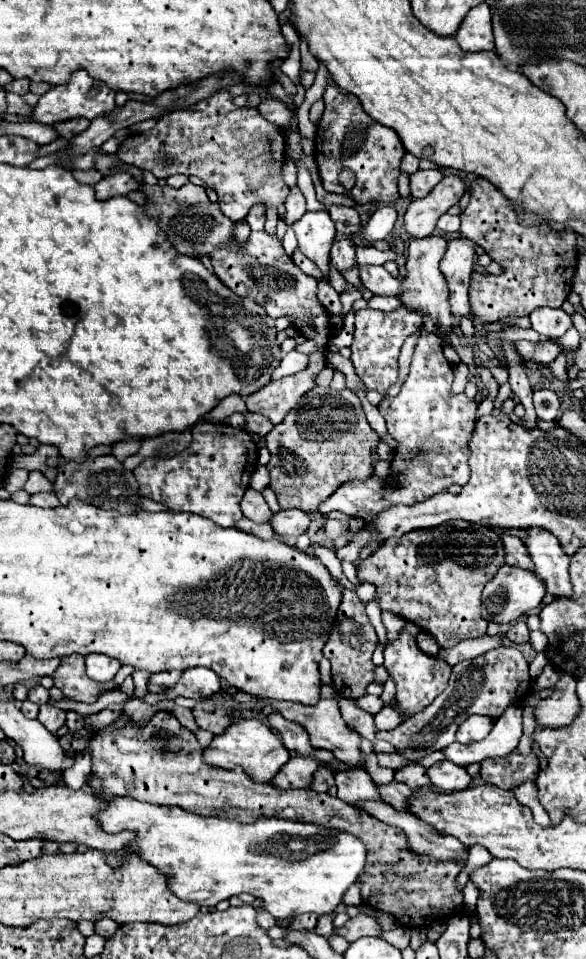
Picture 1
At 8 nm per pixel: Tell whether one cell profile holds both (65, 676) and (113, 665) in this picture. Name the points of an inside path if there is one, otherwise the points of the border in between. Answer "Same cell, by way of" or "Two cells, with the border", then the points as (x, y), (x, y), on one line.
Two cells, with the border (85, 656), (86, 671), (90, 679), (93, 679), (94, 681), (100, 683), (105, 683), (114, 680)

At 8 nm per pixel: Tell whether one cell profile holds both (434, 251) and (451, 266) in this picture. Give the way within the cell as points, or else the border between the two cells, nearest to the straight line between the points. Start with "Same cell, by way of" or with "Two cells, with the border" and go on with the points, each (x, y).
Two cells, with the border (448, 238), (447, 251), (441, 260), (440, 269), (448, 284), (451, 312), (457, 320)

